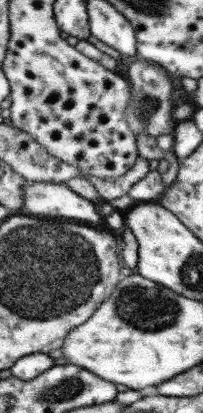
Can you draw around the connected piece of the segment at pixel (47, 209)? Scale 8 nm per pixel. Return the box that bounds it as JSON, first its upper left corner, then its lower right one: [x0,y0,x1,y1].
[20,182,103,225]

